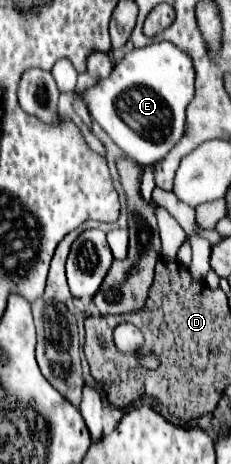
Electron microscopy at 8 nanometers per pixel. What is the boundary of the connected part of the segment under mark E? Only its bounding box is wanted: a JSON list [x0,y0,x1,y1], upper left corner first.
[84,42,194,166]

